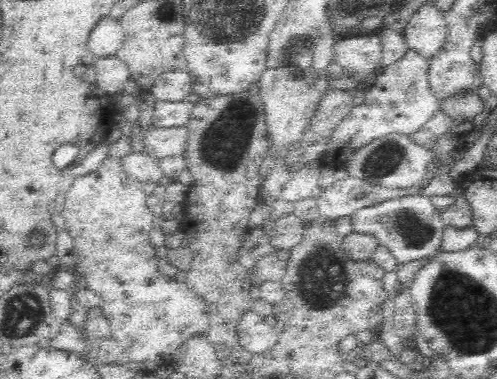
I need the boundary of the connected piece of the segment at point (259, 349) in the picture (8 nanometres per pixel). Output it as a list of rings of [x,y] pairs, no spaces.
[[[252,311],[246,313],[246,316],[240,321],[237,331],[238,342],[246,356],[269,351],[277,342],[273,327]]]

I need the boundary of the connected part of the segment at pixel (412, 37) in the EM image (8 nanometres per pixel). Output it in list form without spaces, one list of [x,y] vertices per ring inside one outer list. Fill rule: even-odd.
[[[421,7],[418,12],[412,14],[404,28],[404,35],[410,50],[418,53],[418,56],[430,64],[446,44],[445,16],[434,7]]]

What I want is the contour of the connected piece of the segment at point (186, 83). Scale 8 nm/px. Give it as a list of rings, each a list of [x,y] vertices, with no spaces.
[[[171,69],[160,72],[150,89],[156,100],[184,100],[192,93],[193,83],[193,77],[188,70]]]

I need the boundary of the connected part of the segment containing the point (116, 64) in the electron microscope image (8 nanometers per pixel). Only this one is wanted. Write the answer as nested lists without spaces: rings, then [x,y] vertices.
[[[116,56],[95,61],[95,79],[98,81],[98,88],[113,97],[123,92],[124,84],[130,77],[128,65]]]

